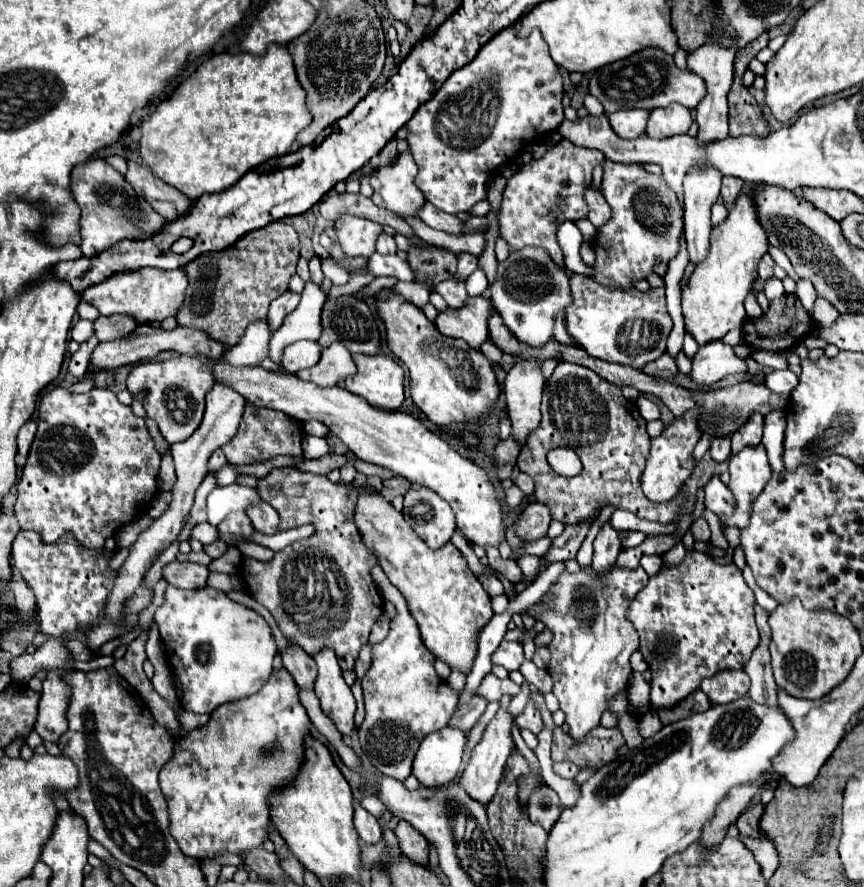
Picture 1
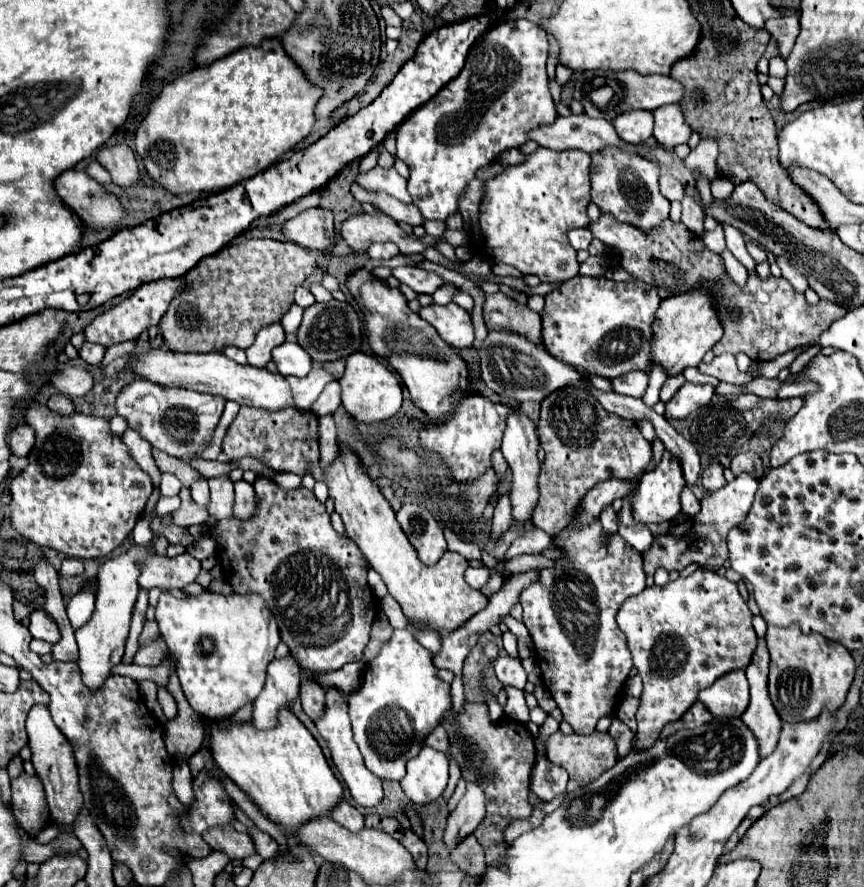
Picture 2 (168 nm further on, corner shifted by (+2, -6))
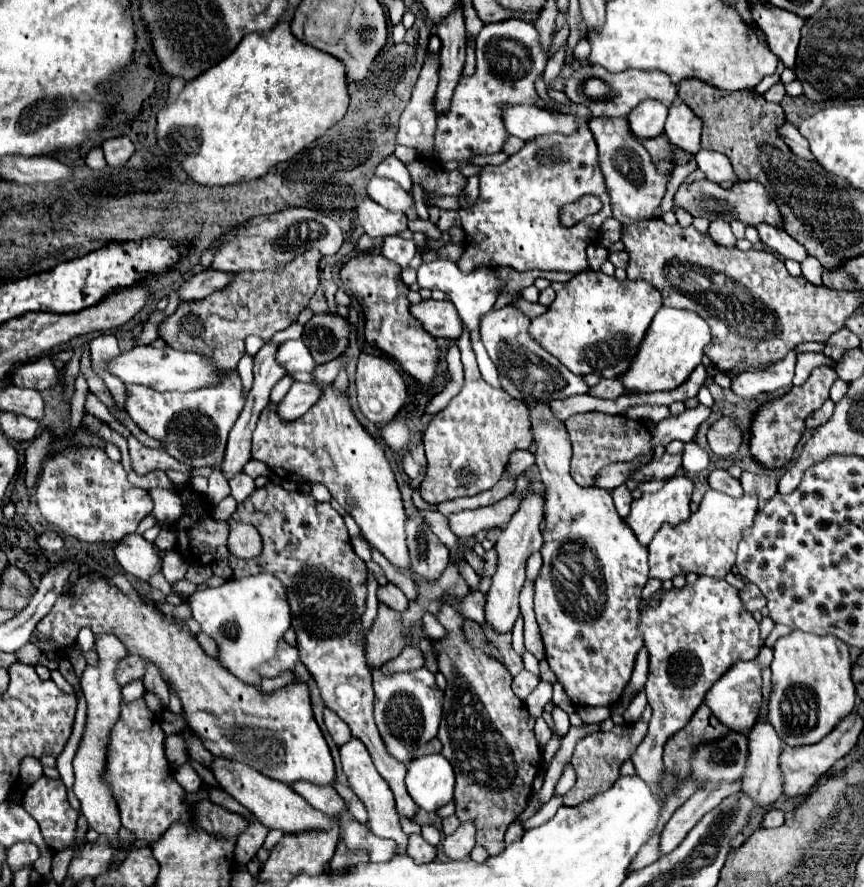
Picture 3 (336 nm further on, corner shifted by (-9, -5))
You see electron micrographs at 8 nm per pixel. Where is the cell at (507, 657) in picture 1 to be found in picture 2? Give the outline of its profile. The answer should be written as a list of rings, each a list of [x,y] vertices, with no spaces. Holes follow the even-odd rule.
[[[504,655],[504,657],[494,659],[492,665],[494,665],[496,677],[500,679],[502,685],[524,689],[524,685],[526,685],[526,671],[524,671],[520,659],[514,659],[514,657]]]

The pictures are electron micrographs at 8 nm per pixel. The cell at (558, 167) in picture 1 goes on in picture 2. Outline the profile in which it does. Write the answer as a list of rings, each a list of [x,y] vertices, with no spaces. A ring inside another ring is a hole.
[[[536,149],[534,153],[526,155],[522,163],[518,165],[510,165],[504,169],[502,175],[494,177],[492,181],[486,181],[484,183],[484,199],[480,203],[480,235],[484,237],[484,243],[486,243],[486,249],[482,251],[486,257],[492,257],[492,259],[498,259],[506,265],[512,265],[516,269],[520,269],[524,275],[536,275],[540,277],[540,281],[544,283],[562,283],[562,281],[568,281],[572,279],[574,275],[578,275],[578,267],[580,263],[576,261],[576,251],[572,249],[570,241],[568,241],[568,231],[570,229],[576,229],[576,227],[588,227],[588,217],[586,217],[586,209],[588,209],[588,203],[590,203],[590,155],[584,155],[584,151],[550,151],[550,149]]]

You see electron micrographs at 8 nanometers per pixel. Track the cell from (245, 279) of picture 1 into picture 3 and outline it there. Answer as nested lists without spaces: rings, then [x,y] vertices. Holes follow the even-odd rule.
[[[307,250],[295,256],[279,272],[235,272],[233,280],[203,300],[181,302],[177,310],[159,324],[159,338],[163,338],[175,350],[199,350],[211,354],[225,370],[235,370],[237,362],[245,354],[245,338],[259,336],[265,342],[275,332],[287,328],[297,320],[299,312],[309,304],[319,286],[319,262],[323,254],[319,250]]]

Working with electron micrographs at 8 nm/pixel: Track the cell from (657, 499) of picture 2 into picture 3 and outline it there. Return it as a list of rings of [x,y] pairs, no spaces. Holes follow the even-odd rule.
[[[679,468],[675,472],[675,476],[671,476],[669,480],[665,480],[665,484],[663,484],[663,488],[659,492],[649,494],[649,496],[641,496],[641,498],[633,500],[631,514],[625,518],[625,522],[631,526],[631,530],[639,538],[639,542],[643,542],[647,546],[653,540],[655,532],[661,528],[661,524],[665,524],[665,522],[679,524],[679,522],[685,522],[691,516],[691,510],[689,510],[691,492],[693,492],[693,482],[691,482],[691,478],[687,478],[685,470]]]

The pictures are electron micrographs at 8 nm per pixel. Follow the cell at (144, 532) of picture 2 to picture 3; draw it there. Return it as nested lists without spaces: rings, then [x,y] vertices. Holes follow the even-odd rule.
[[[167,550],[163,554],[163,574],[168,583],[173,584],[178,580],[185,578],[187,572],[187,562],[183,560],[183,556],[177,550]]]

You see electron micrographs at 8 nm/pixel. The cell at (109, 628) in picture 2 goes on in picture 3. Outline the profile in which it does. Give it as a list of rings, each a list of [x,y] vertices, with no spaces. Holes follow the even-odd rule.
[[[97,634],[95,652],[99,656],[99,662],[95,666],[87,666],[81,676],[81,688],[87,698],[87,726],[85,726],[77,756],[73,760],[73,768],[75,768],[73,792],[81,802],[81,814],[87,818],[89,828],[99,832],[99,836],[111,842],[111,846],[117,846],[121,820],[119,820],[119,812],[115,810],[115,800],[111,798],[111,790],[103,786],[103,780],[99,778],[99,774],[103,772],[103,742],[107,742],[107,730],[111,730],[111,726],[119,718],[121,686],[115,678],[115,672],[119,662],[127,656],[127,648],[115,634]]]

